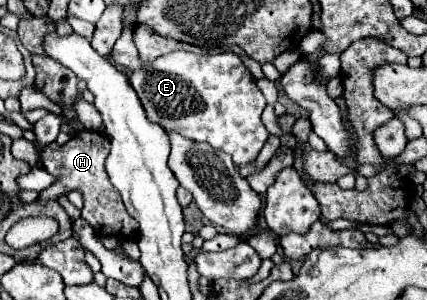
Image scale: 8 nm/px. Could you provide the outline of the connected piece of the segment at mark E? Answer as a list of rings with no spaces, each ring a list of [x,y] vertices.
[[[125,28],[121,38],[115,42],[111,58],[117,66],[123,66],[131,72],[129,84],[137,92],[139,100],[143,102],[147,118],[151,118],[151,122],[159,124],[163,130],[177,132],[193,142],[207,142],[215,150],[223,150],[225,154],[229,154],[233,158],[233,164],[237,168],[253,162],[257,158],[257,154],[261,152],[263,144],[267,142],[269,132],[265,130],[265,126],[261,122],[265,98],[263,98],[261,90],[257,88],[255,78],[251,78],[251,72],[243,66],[243,62],[237,54],[225,52],[225,54],[201,56],[201,54],[179,50],[179,52],[159,56],[153,62],[139,62],[139,52],[131,40],[131,28]]]

